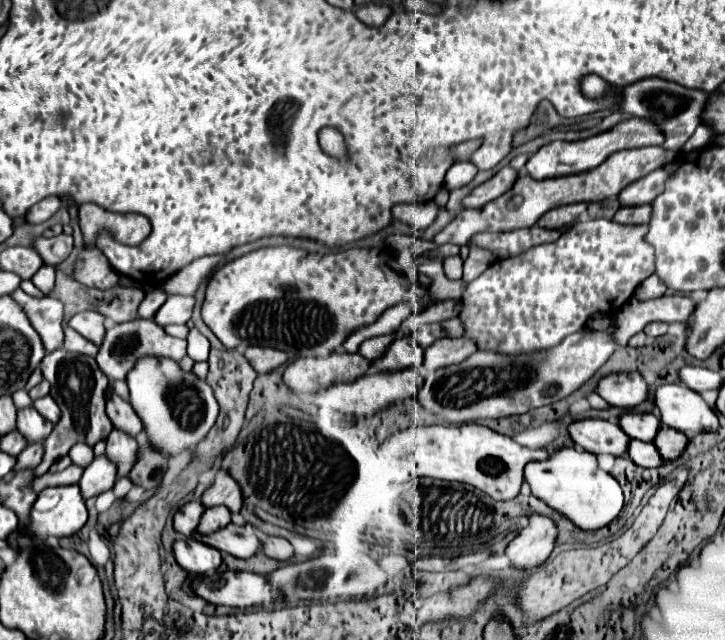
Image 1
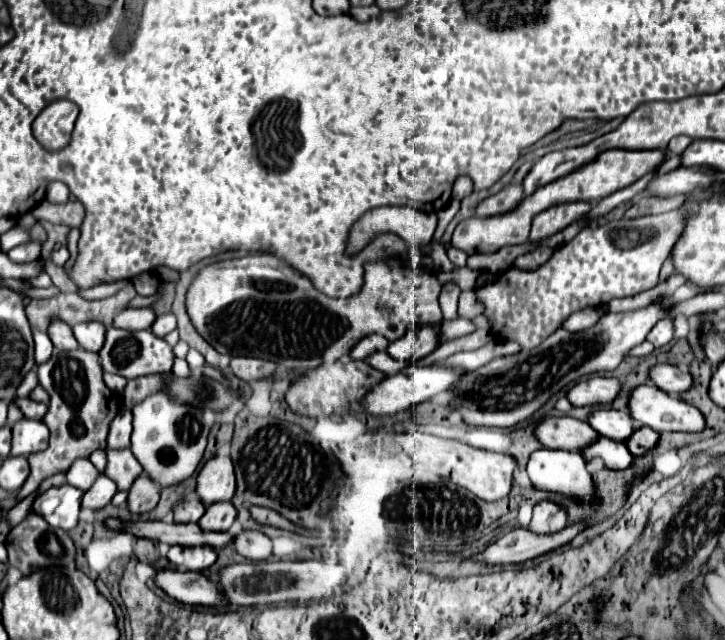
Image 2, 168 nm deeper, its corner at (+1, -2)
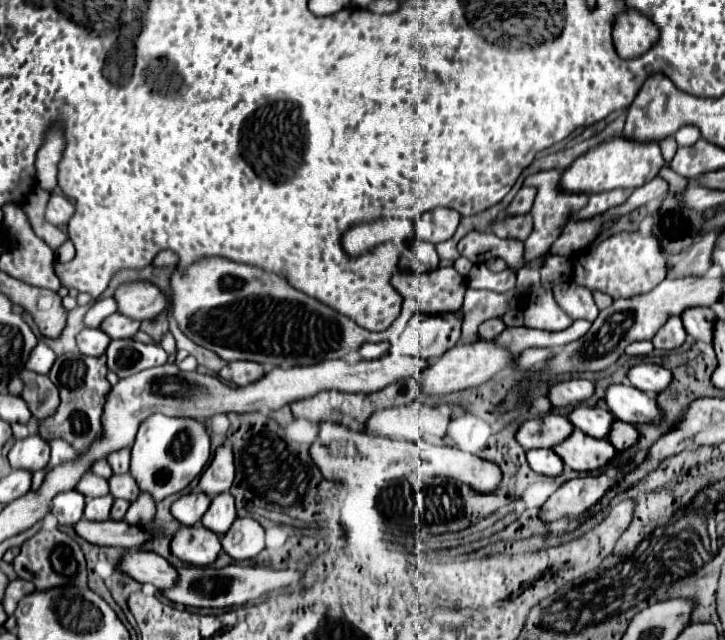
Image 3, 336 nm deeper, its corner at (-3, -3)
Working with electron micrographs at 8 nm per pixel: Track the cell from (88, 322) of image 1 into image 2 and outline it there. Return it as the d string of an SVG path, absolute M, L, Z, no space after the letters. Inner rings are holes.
M80 322L74 328L74 336L84 350L98 352L104 346L104 324L102 322Z

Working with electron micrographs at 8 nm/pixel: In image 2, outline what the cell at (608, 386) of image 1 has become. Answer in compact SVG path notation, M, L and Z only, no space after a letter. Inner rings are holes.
M594 376L590 380L578 382L568 390L568 400L574 406L592 406L592 404L612 404L622 390L622 382L618 378L600 378Z

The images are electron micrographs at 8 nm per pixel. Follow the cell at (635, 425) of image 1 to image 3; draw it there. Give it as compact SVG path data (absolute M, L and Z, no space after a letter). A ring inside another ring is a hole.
M578 405L568 413L568 421L584 431L590 437L596 439L606 439L610 427L612 427L612 415L608 415L606 409L600 407L590 407L590 405Z

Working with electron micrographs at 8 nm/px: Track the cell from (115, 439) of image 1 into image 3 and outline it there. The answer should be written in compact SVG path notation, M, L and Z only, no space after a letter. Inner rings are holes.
M130 473L126 475L118 475L118 477L110 477L110 493L116 499L126 499L126 501L136 501L136 497L140 495L140 489L136 487L136 481L130 477Z

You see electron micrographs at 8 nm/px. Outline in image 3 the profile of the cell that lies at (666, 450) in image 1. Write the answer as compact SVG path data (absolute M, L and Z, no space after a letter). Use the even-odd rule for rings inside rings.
M614 421L612 427L610 427L610 433L608 433L608 441L616 447L616 451L624 451L638 441L638 435L640 433L638 433L636 427L632 427L628 423Z

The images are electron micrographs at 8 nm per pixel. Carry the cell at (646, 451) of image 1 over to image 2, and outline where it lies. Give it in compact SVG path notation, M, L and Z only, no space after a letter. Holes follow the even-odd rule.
M600 438L596 440L588 450L584 450L586 458L592 458L592 456L598 456L606 462L608 468L612 470L624 470L628 466L632 466L634 462L634 456L628 452L628 446L624 442L616 442L616 440L610 440L610 438Z

